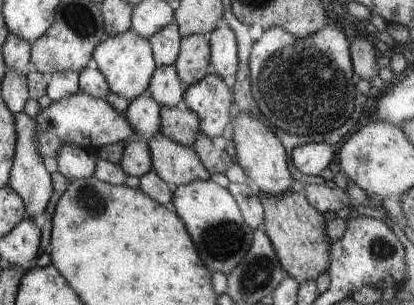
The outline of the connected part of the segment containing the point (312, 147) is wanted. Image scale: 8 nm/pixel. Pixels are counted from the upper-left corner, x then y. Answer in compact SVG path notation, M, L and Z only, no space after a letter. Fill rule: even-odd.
M309 143L295 147L291 153L293 165L305 175L319 176L335 159L336 148L327 143Z

